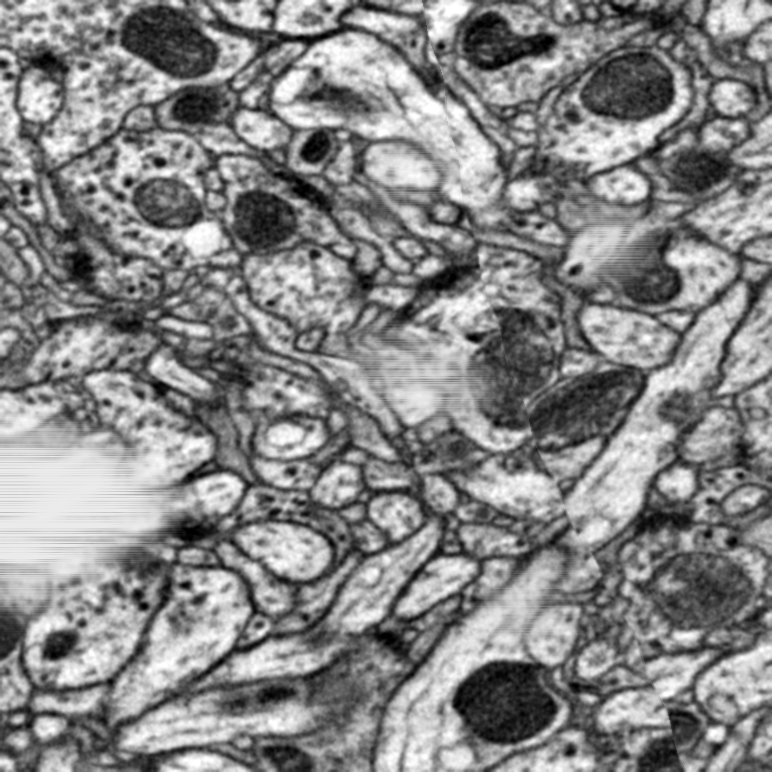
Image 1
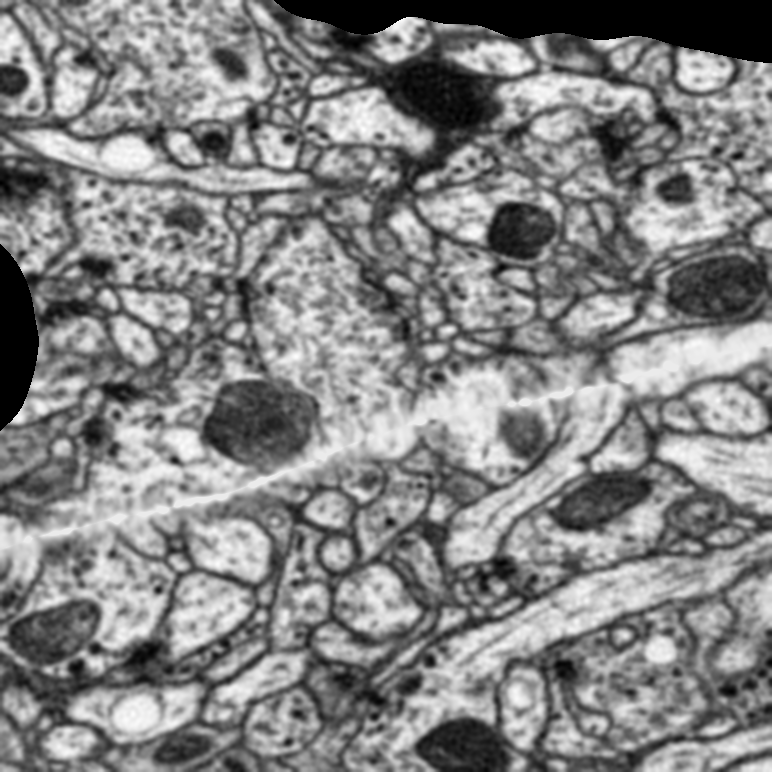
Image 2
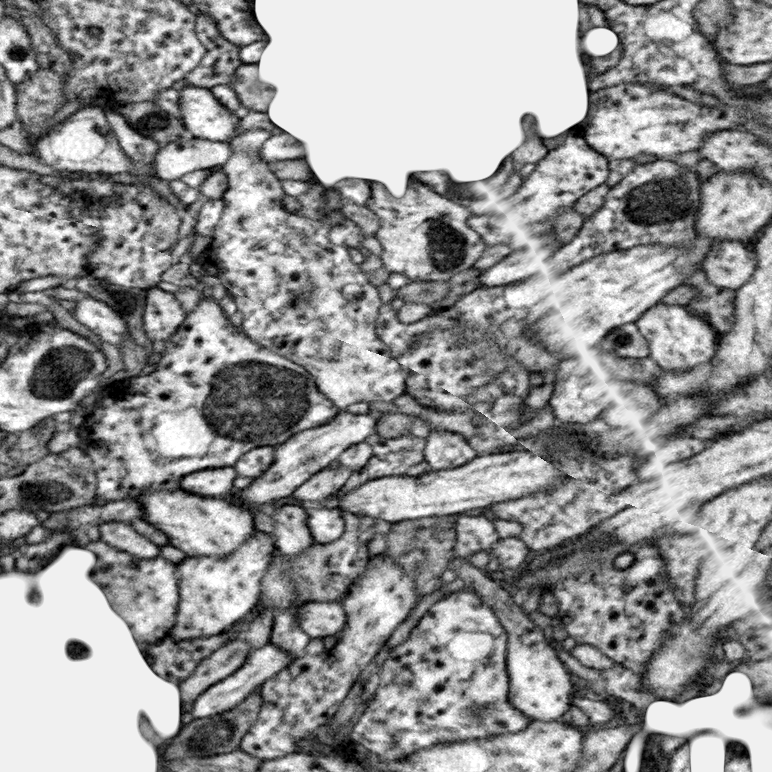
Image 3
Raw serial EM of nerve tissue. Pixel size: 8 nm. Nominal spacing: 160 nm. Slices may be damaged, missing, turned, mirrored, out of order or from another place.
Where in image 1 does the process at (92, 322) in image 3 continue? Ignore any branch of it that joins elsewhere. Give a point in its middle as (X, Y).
(166, 366)

